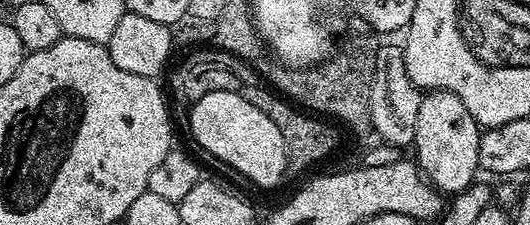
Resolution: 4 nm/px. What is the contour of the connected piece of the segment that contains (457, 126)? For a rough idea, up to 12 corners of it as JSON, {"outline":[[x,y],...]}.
{"outline":[[456,93],[419,101],[413,158],[439,192],[479,174],[482,131]]}

